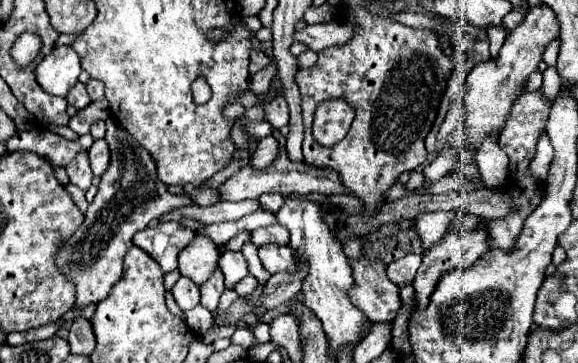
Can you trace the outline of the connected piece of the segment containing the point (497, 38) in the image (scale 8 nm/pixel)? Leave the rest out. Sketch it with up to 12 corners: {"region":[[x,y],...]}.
{"region":[[492,26],[488,32],[490,58],[496,60],[504,44],[506,30]]}

